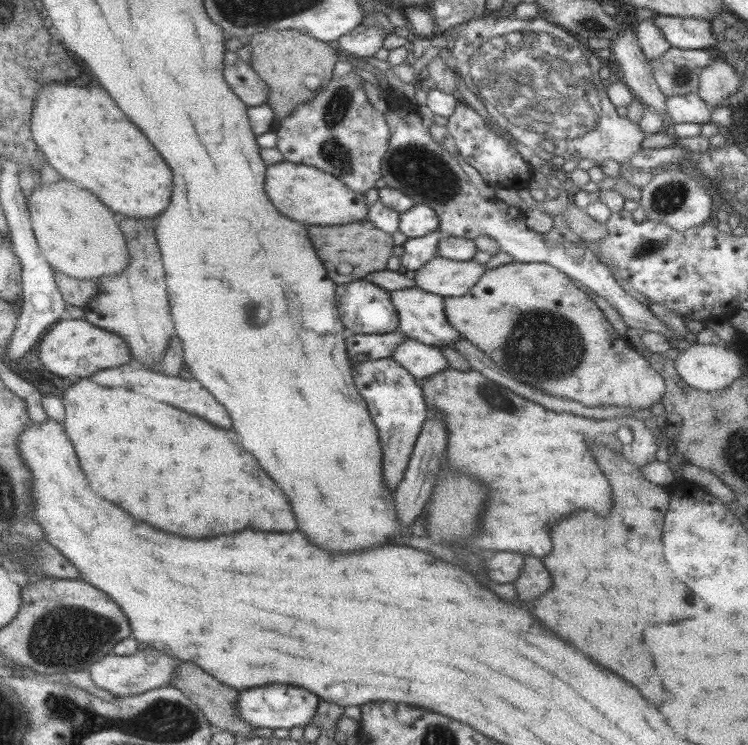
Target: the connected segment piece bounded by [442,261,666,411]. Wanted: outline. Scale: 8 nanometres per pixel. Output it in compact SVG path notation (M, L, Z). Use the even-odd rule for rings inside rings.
M511 261L504 265L499 265L493 269L486 269L477 280L474 286L471 286L466 294L458 297L442 297L443 310L446 321L458 332L465 340L474 344L480 351L483 351L497 366L510 372L518 381L528 385L533 385L536 389L541 389L545 393L553 396L563 397L578 402L586 407L599 405L615 405L630 411L638 411L644 408L650 408L652 404L661 402L665 392L664 380L657 374L657 371L649 364L649 361L639 355L633 345L625 337L611 327L611 324L605 319L601 310L593 303L592 299L583 292L582 287L573 282L568 276L559 272L554 266L545 263L522 263Z

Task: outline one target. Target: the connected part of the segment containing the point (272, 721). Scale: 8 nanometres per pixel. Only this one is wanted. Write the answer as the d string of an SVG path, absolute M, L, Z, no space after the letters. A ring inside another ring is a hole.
M268 684L242 690L236 700L236 713L252 728L291 728L292 726L307 726L315 714L319 697L309 690L288 684Z

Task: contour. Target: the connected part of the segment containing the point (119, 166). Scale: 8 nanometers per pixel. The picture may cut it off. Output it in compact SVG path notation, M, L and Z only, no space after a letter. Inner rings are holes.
M49 82L35 92L30 115L32 140L57 174L93 192L113 212L145 218L165 210L173 190L171 170L103 88Z

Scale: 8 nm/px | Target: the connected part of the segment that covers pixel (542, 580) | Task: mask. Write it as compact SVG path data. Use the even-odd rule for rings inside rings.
M527 556L523 560L522 569L515 582L513 582L513 586L515 586L517 596L521 600L533 600L541 592L545 592L551 586L551 582L549 582L547 570L541 566L541 560L533 558L533 556Z

